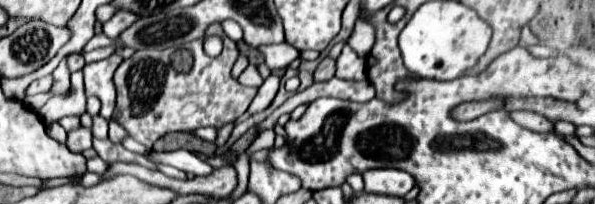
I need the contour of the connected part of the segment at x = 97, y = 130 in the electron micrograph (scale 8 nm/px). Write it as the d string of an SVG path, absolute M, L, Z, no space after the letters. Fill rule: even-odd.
M93 116L93 136L99 138L99 140L105 140L107 138L107 120L103 120L103 116Z

